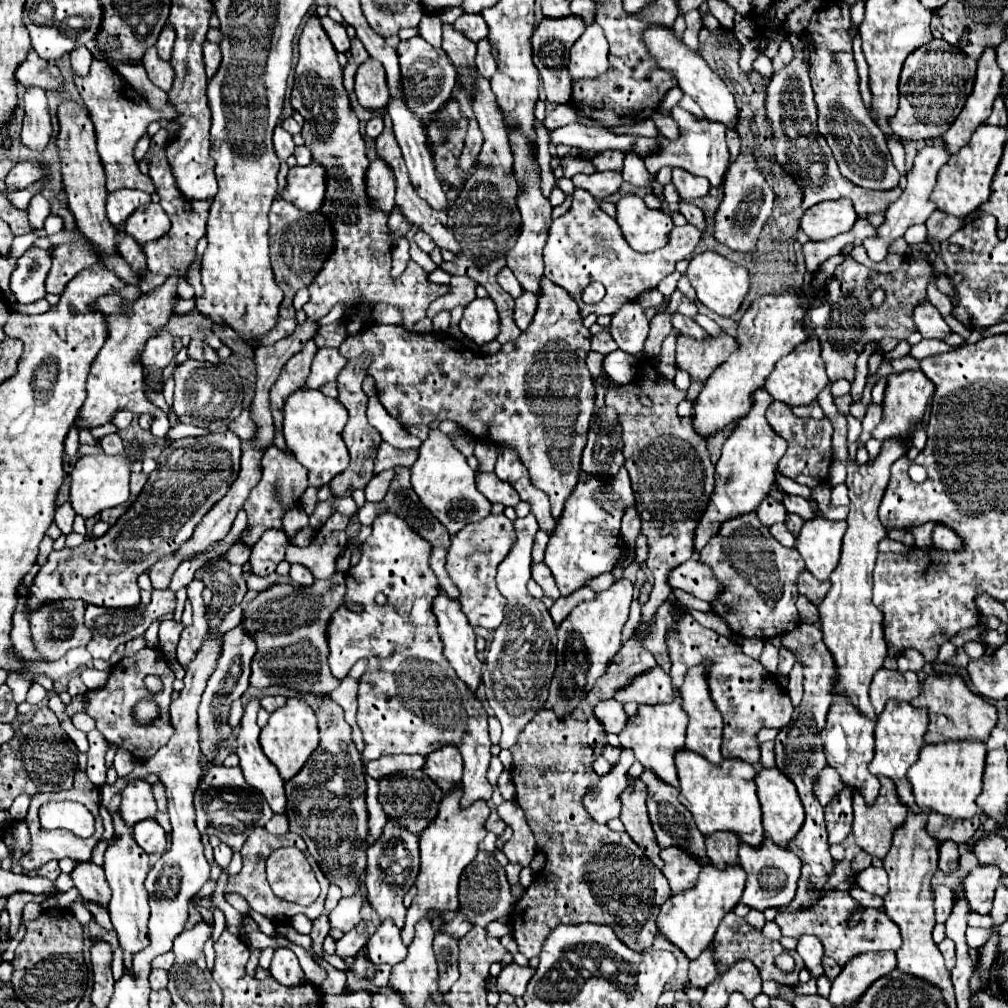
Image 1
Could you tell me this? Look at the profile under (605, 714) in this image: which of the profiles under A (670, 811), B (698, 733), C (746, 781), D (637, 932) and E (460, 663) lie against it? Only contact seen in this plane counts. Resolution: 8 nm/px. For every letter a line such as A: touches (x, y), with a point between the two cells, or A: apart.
A: apart
B: apart
C: apart
D: touches (597, 717)
E: apart

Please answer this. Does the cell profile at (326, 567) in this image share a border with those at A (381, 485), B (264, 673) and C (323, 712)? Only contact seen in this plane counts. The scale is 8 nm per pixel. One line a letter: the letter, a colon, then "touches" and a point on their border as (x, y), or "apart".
A: apart
B: touches (326, 578)
C: apart

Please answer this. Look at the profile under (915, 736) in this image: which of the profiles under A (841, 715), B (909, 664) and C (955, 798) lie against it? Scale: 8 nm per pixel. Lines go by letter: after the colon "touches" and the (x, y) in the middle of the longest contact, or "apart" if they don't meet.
A: touches (874, 752)
B: apart
C: touches (909, 779)

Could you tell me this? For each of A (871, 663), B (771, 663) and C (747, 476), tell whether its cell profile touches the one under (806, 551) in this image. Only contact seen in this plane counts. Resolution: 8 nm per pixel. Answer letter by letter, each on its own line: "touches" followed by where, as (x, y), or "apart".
A: touches (840, 550)
B: apart
C: apart

